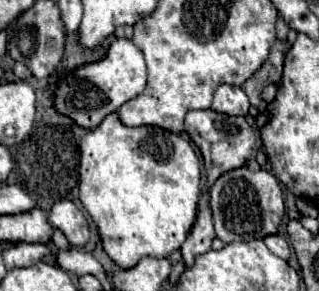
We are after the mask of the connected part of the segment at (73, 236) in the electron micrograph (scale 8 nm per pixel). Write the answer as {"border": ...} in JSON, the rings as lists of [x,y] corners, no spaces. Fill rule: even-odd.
{"border":[[[68,199],[56,201],[48,215],[48,221],[52,227],[58,227],[66,235],[70,245],[76,245],[76,247],[86,245],[86,241],[90,237],[88,221],[72,201],[68,201]]]}

